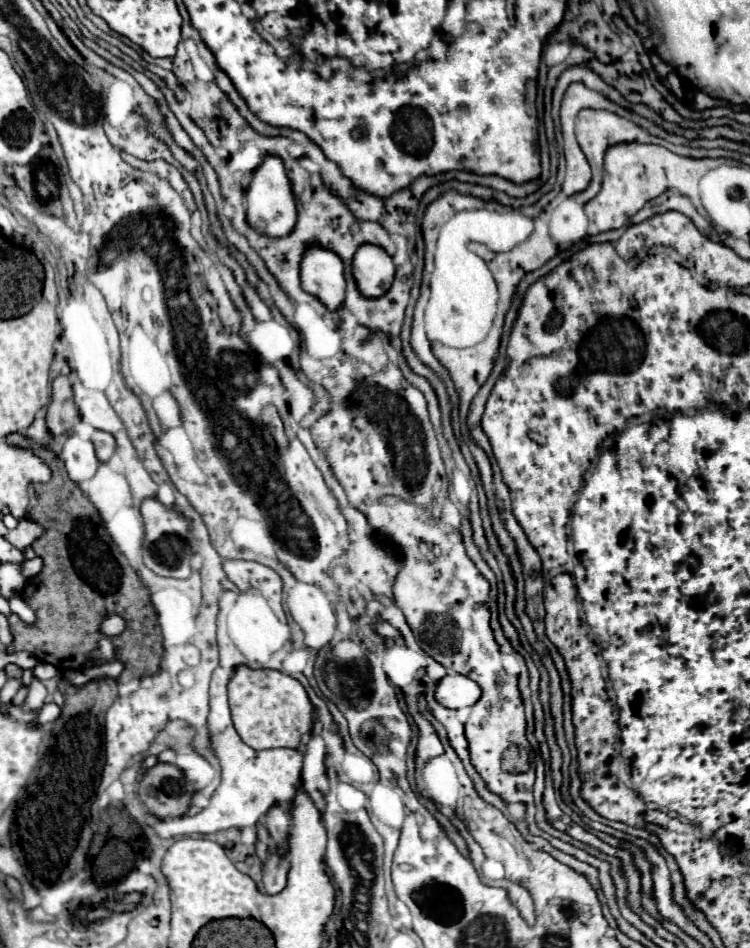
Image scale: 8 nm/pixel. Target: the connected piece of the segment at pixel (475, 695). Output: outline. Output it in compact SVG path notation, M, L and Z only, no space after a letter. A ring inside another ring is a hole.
M452 672L436 684L434 696L446 708L464 708L472 706L480 698L480 688L470 678Z

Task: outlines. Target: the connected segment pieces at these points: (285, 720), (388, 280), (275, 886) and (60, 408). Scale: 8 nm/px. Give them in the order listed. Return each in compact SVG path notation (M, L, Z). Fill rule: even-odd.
M238 666L230 684L228 700L232 720L242 742L254 750L298 748L300 740L312 732L312 704L302 684L278 670L252 670Z
M364 244L354 254L352 274L364 298L380 298L392 286L394 264L384 248Z
M272 848L264 862L264 888L268 894L278 894L280 890L284 890L288 868L290 868L288 860L280 858Z
M58 376L52 382L52 400L46 414L46 426L54 438L66 434L78 418L78 410L74 404L74 394L66 376Z

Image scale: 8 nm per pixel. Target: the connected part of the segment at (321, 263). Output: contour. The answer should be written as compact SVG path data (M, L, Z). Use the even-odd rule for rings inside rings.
M320 246L308 248L300 264L300 280L302 280L302 288L308 294L316 296L328 310L338 310L344 304L344 268L342 268L342 260L334 252L324 250Z

